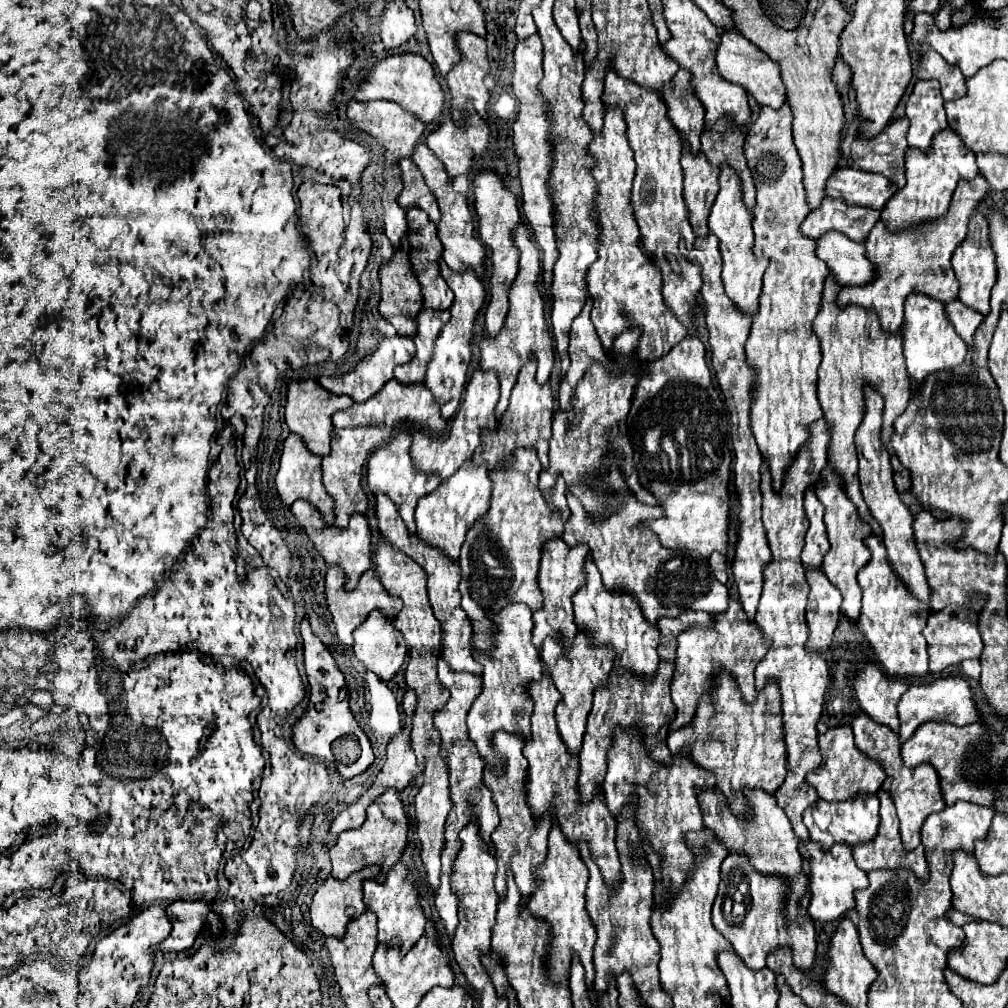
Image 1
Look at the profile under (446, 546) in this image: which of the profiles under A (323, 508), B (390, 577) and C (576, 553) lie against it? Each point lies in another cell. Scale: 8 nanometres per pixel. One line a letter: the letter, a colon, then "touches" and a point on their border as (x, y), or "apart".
A: apart
B: apart
C: apart

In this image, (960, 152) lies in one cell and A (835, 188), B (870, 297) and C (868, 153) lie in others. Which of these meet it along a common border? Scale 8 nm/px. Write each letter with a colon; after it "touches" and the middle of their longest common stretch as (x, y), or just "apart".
A: touches (888, 200)
B: touches (929, 221)
C: touches (904, 171)

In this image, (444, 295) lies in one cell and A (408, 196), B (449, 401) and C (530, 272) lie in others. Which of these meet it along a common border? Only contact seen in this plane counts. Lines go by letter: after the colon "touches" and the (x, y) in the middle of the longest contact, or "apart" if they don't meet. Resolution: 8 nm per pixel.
A: touches (425, 212)
B: touches (446, 284)
C: apart

